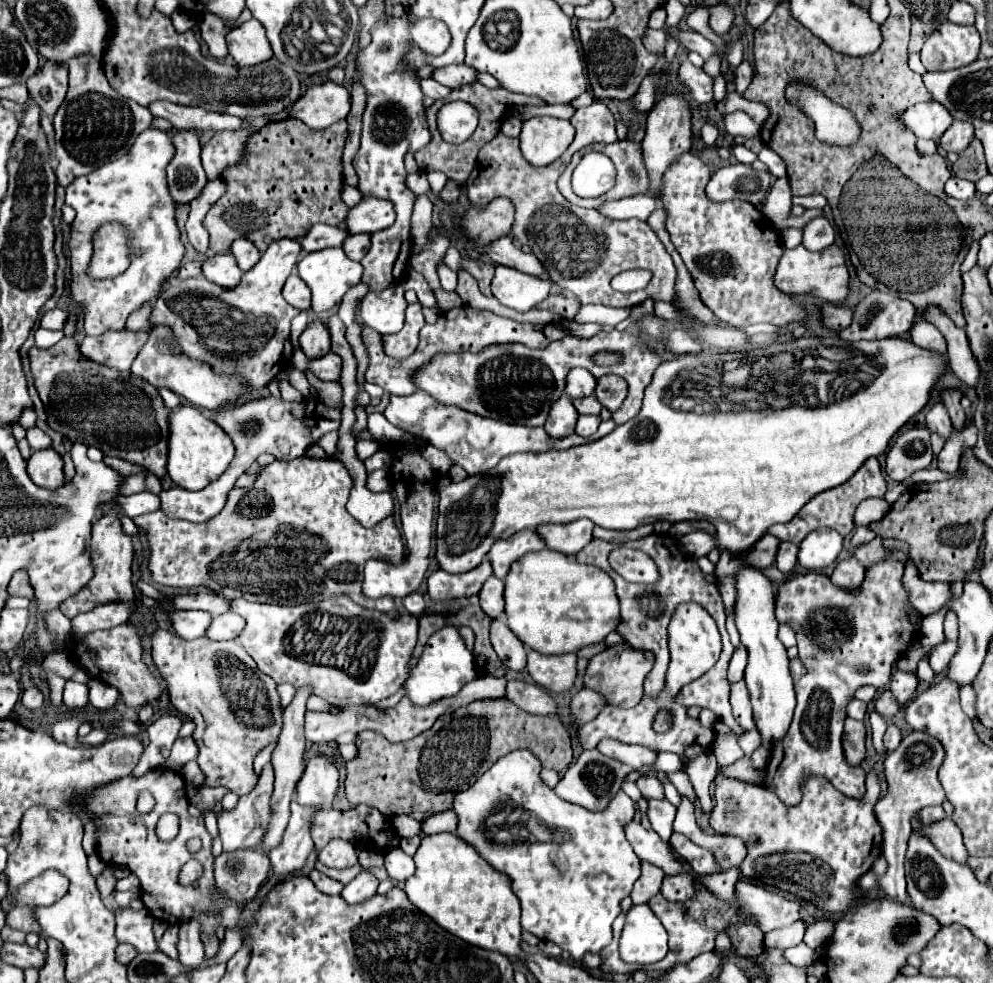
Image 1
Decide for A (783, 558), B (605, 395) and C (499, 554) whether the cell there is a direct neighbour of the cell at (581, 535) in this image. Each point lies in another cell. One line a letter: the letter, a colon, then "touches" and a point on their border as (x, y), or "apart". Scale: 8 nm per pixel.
A: apart
B: apart
C: touches (540, 537)

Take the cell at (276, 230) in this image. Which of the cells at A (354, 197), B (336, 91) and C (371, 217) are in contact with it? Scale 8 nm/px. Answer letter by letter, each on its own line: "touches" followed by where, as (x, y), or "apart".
A: touches (342, 198)
B: touches (314, 128)
C: touches (346, 217)

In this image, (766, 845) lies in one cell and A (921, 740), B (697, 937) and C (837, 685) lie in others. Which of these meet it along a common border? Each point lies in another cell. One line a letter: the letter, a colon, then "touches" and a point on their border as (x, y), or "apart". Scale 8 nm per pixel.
A: touches (878, 824)
B: touches (772, 886)
C: touches (824, 778)

